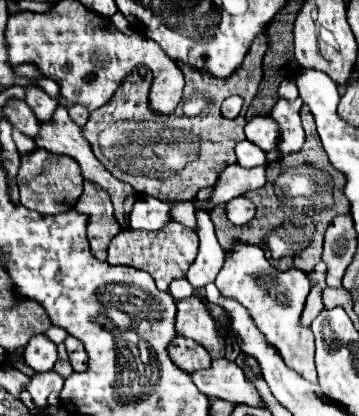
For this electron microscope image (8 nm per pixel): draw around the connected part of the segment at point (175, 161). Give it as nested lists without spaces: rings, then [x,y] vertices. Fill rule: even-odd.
[[[127,76],[127,82],[121,84],[109,104],[103,108],[103,118],[99,118],[99,110],[95,110],[89,122],[83,126],[83,134],[89,140],[95,156],[115,178],[129,182],[137,192],[159,198],[163,202],[181,198],[185,190],[185,200],[177,202],[189,202],[201,188],[213,186],[217,182],[217,176],[229,164],[235,164],[235,144],[245,138],[245,112],[241,112],[231,122],[221,114],[165,118],[155,116],[155,112],[147,102],[143,102],[143,98],[145,94],[141,96],[137,76],[131,76],[131,80]],[[157,172],[163,172],[163,176],[157,178]]]

